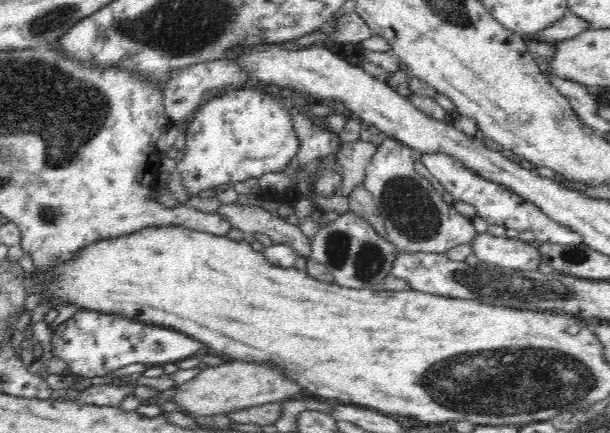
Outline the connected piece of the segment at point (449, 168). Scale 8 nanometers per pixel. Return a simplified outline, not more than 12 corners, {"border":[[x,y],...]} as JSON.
{"border":[[418,155],[454,201],[488,224],[530,230],[535,240],[582,237],[535,204],[466,168],[452,155]]}

